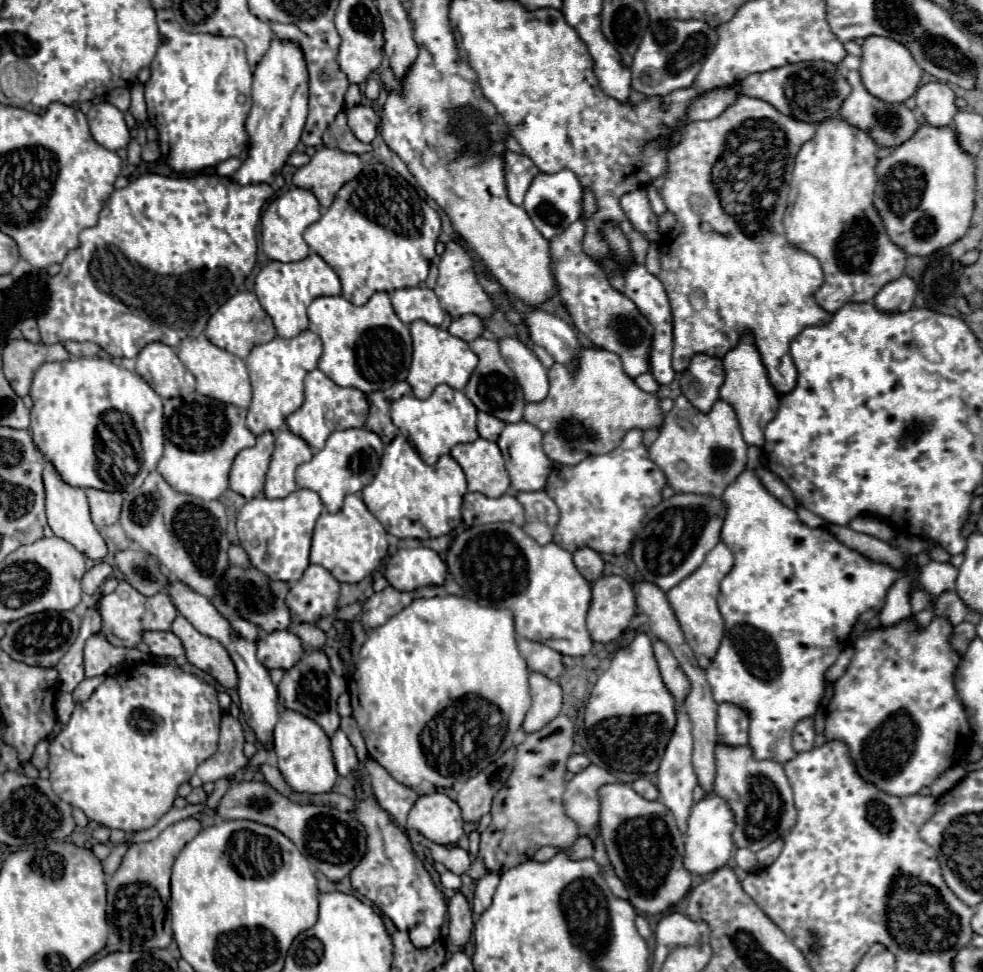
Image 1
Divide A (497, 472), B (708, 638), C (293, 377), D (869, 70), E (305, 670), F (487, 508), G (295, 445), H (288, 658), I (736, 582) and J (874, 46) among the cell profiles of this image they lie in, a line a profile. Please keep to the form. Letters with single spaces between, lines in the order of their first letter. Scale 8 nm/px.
A
B
C
D J
E
F
G
H
I

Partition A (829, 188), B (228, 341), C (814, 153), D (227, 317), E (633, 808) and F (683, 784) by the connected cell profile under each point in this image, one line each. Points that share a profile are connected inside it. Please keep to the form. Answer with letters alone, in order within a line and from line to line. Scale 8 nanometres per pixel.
A C
B D
E
F

